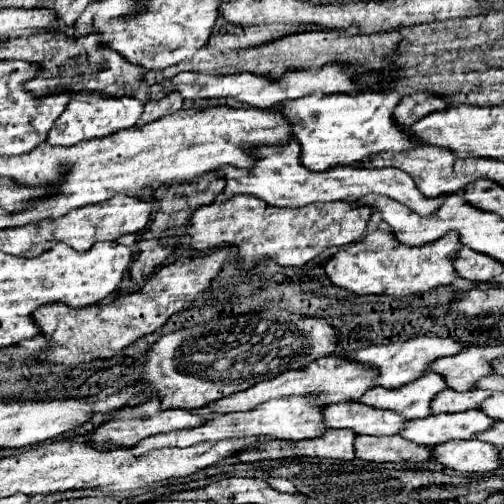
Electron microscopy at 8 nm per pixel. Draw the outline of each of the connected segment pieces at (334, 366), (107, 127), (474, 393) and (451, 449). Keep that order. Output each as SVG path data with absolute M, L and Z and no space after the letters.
M338 355L322 357L322 359L316 359L316 363L308 365L308 369L288 371L280 377L274 377L274 381L262 381L246 391L212 401L206 407L202 407L200 413L196 413L196 415L200 415L202 419L208 419L210 415L252 411L258 405L262 405L270 399L280 399L280 397L316 395L316 405L330 405L330 403L340 403L340 401L358 401L360 395L372 387L372 377L376 377L376 373L372 373L372 369L368 369L366 365L356 365L354 361L344 361L344 357L338 357Z
M86 95L84 97L72 97L70 103L66 105L64 113L56 119L56 125L50 129L48 133L48 143L50 145L62 145L62 147L70 147L80 143L82 139L96 139L96 137L106 137L112 135L116 131L134 127L136 121L142 115L144 105L138 99L120 99L120 101L112 101L108 97L96 97L96 95Z
M442 389L440 393L436 393L436 397L430 403L430 415L476 409L486 397L490 397L490 393L482 391L482 389L470 389L466 393L456 393L452 389Z
M478 439L468 441L446 441L444 445L432 447L432 459L440 465L462 471L462 473L488 473L496 469L496 453L492 445Z

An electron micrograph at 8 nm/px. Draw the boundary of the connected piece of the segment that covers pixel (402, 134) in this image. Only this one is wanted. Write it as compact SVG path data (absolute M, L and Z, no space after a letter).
M364 91L356 95L346 95L346 93L312 93L294 101L284 101L280 103L280 113L282 117L292 125L292 137L300 143L300 163L308 167L310 171L326 171L336 165L354 165L362 161L368 155L378 155L382 151L398 153L398 151L408 151L414 147L412 137L408 137L406 131L400 131L392 119L392 111L398 105L400 95L398 93L378 93L378 91Z

